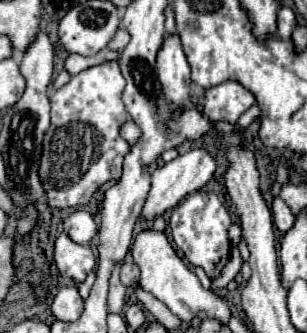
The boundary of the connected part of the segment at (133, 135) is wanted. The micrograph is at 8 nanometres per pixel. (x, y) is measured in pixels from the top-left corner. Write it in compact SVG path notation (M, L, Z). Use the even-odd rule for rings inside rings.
M130 119L130 121L126 121L124 123L124 127L122 127L122 131L120 131L120 135L130 143L130 145L134 145L134 143L138 143L138 139L142 137L142 133L138 131L138 125Z

